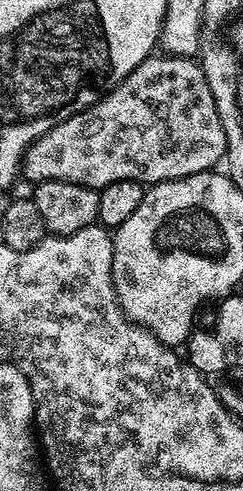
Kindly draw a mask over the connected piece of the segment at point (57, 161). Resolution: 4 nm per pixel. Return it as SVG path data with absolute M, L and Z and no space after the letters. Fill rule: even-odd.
M162 57L146 58L110 94L103 95L88 110L69 116L45 132L45 136L38 138L24 154L22 177L27 177L31 184L67 181L101 191L117 180L154 184L215 170L226 156L226 136L205 72L195 58Z

